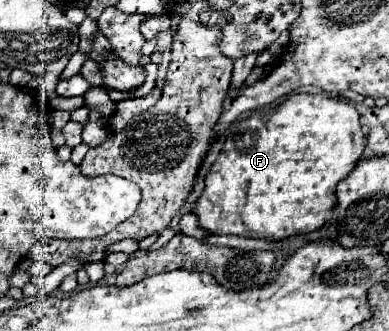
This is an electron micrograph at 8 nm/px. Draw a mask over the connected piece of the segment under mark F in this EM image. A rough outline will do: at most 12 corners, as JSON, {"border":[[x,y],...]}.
{"border":[[291,94],[227,132],[197,200],[211,234],[331,220],[367,138]]}

